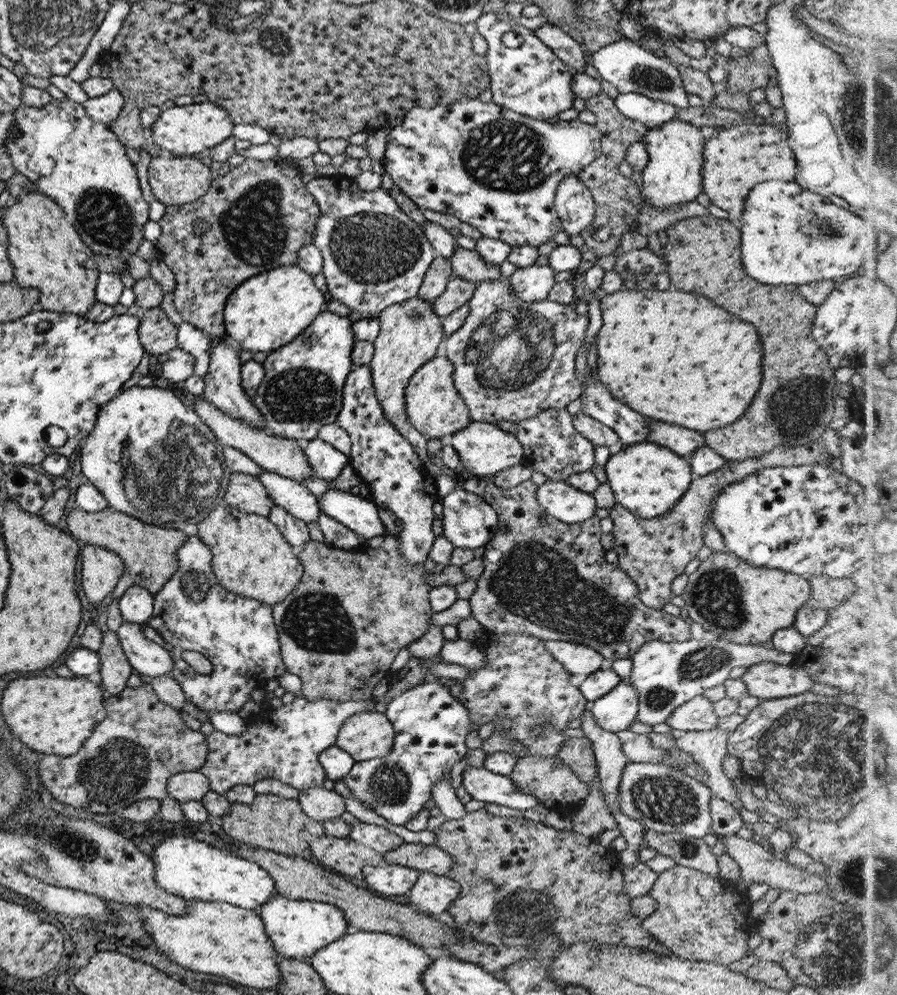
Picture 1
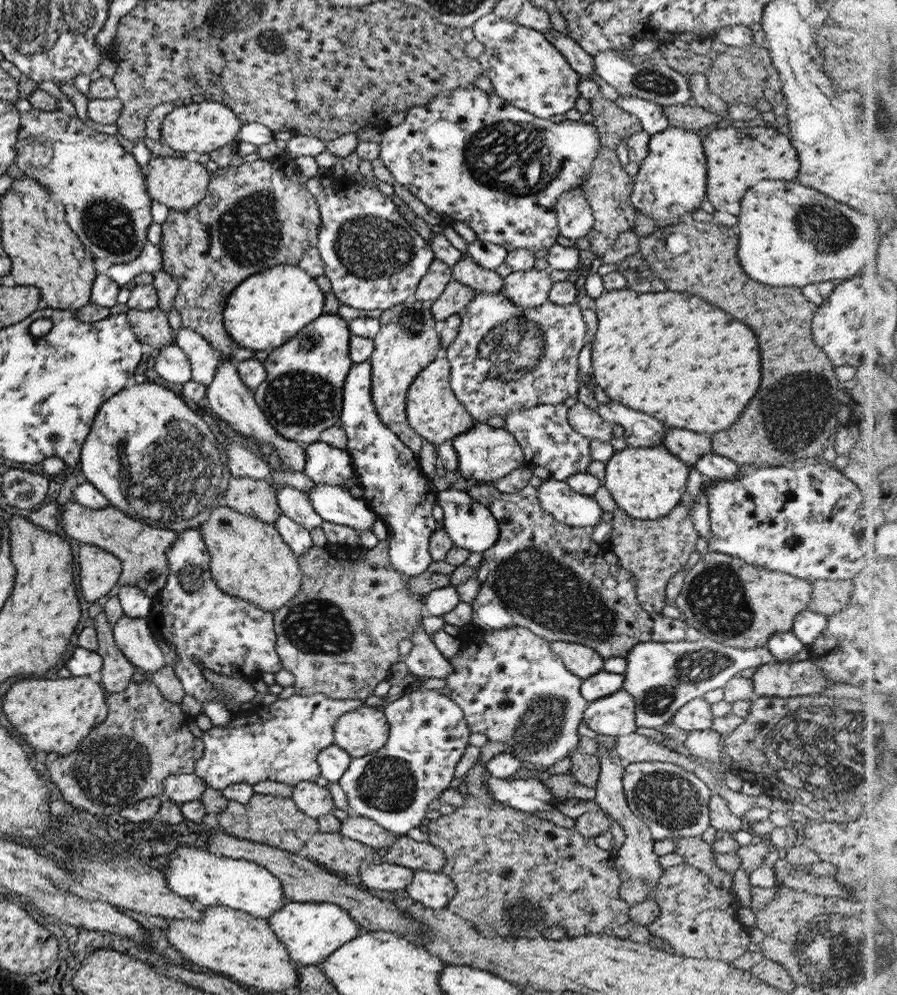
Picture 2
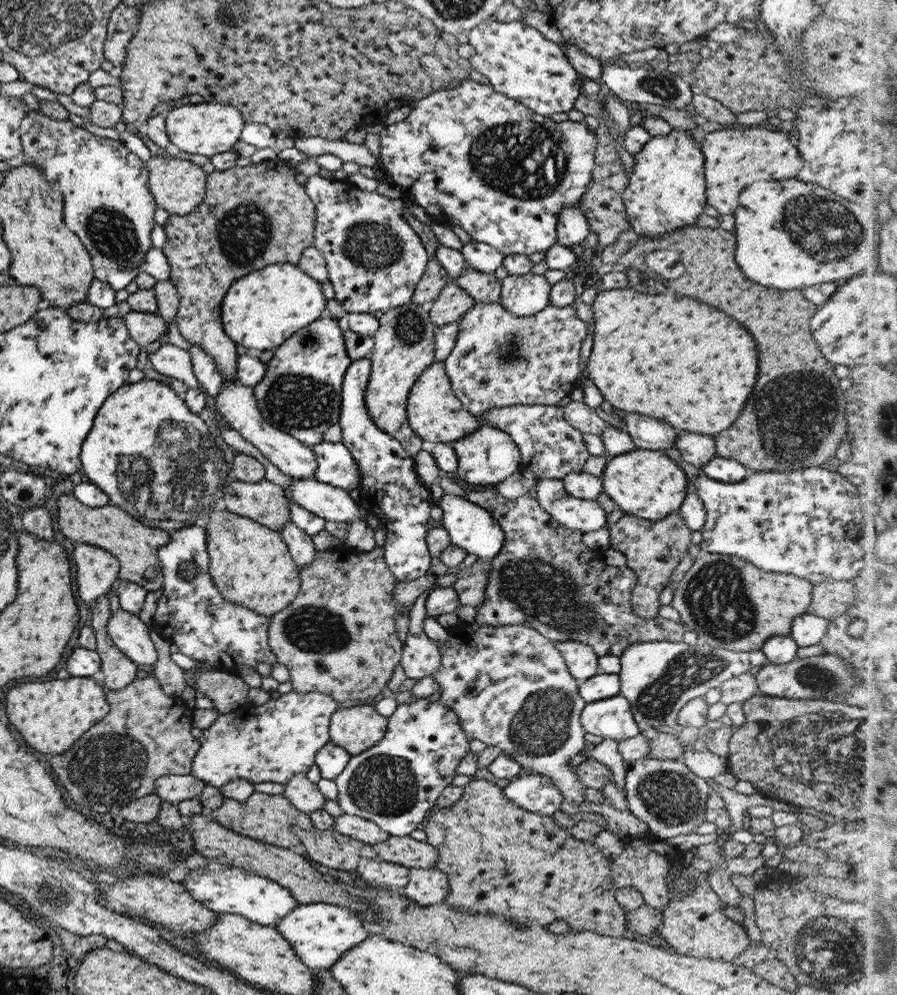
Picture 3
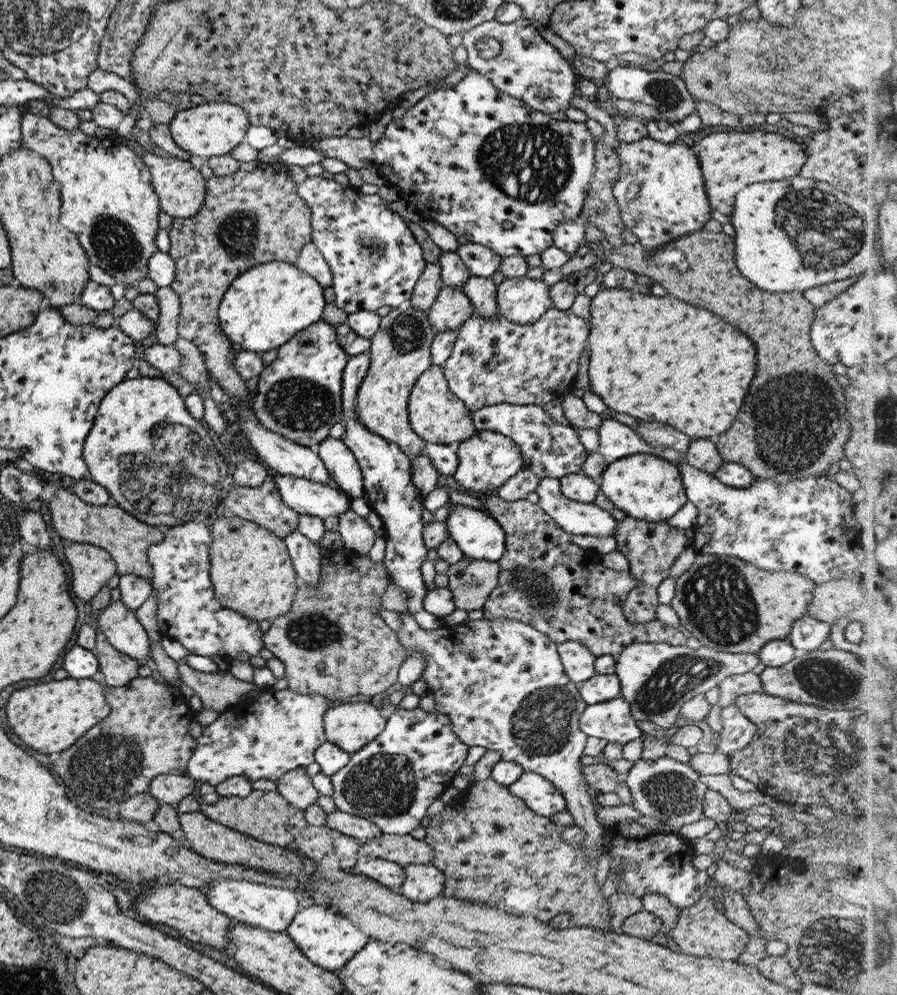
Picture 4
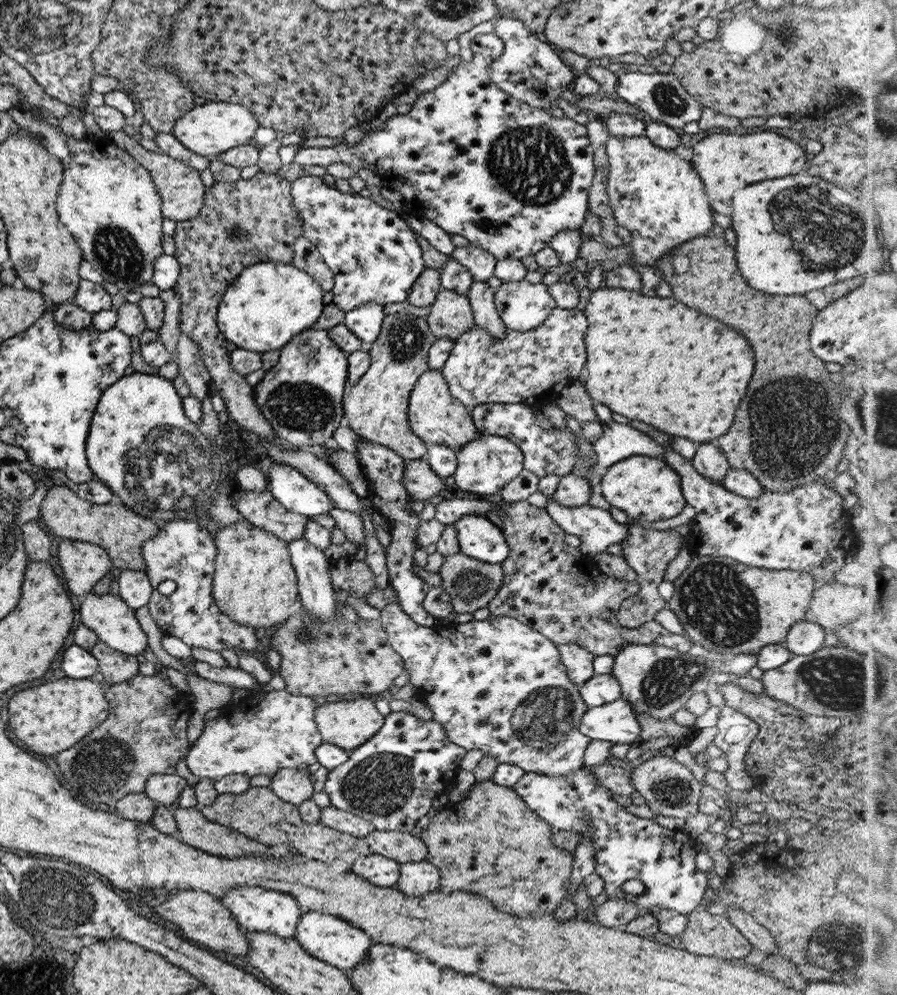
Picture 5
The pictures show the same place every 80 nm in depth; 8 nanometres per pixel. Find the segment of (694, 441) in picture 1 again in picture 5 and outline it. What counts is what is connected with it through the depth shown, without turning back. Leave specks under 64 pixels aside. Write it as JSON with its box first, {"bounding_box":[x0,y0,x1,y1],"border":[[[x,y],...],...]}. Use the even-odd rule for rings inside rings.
{"bounding_box":[690,442,730,484],"border":[[[710,442],[697,444],[695,452],[690,458],[690,463],[695,472],[719,484],[722,481],[722,476],[725,476],[730,468],[721,449],[711,445]]]}

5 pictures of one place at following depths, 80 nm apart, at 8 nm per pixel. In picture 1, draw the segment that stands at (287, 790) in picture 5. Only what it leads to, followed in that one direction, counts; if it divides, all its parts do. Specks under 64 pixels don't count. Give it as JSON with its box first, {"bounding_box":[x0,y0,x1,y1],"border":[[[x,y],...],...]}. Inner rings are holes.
{"bounding_box":[299,786,345,823],"border":[[[311,786],[299,790],[299,806],[301,810],[317,823],[330,818],[339,818],[345,812],[343,797],[334,790],[323,790],[319,786]]]}

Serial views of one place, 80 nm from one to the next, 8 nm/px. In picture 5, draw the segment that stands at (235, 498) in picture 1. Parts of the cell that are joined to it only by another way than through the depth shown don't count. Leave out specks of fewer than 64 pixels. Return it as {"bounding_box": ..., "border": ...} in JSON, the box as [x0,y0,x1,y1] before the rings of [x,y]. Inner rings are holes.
{"bounding_box":[234,486,307,543],"border":[[[268,486],[261,494],[245,491],[234,500],[234,507],[246,522],[274,534],[288,543],[302,537],[307,516],[283,508],[271,496]]]}

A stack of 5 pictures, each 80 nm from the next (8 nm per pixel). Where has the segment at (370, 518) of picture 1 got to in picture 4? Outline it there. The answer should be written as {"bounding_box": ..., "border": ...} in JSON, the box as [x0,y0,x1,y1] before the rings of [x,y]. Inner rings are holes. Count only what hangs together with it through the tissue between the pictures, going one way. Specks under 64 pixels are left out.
{"bounding_box":[271,472,349,519],"border":[[[278,472],[271,474],[281,500],[298,514],[323,519],[339,517],[349,509],[348,498],[329,488],[329,485]]]}

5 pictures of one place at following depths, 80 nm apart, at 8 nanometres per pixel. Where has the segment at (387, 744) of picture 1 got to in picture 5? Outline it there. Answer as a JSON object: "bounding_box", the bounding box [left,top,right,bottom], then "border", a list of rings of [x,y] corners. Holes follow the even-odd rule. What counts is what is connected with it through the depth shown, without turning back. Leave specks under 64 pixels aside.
{"bounding_box":[313,698,384,752],"border":[[[359,698],[331,703],[322,702],[321,706],[315,707],[313,722],[323,743],[332,744],[349,752],[379,731],[384,716],[375,709],[375,704],[371,700]]]}

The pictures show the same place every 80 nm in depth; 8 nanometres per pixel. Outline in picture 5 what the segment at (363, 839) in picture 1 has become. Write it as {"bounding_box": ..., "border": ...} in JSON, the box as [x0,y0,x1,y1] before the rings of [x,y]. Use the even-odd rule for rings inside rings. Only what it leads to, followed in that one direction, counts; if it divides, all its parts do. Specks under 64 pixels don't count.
{"bounding_box":[320,805,374,837],"border":[[[331,805],[320,809],[320,823],[330,829],[353,837],[363,837],[374,832],[374,826],[361,817],[343,810],[337,810]]]}

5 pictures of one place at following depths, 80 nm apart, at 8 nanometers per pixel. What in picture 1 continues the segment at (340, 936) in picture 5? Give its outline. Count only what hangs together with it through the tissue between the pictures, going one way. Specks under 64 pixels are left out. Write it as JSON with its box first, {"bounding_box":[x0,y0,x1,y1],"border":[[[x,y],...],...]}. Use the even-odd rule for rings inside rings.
{"bounding_box":[256,893,351,960],"border":[[[273,893],[256,913],[264,926],[264,933],[271,941],[273,950],[283,958],[307,960],[316,950],[351,931],[343,913],[333,904],[321,901],[291,900]]]}

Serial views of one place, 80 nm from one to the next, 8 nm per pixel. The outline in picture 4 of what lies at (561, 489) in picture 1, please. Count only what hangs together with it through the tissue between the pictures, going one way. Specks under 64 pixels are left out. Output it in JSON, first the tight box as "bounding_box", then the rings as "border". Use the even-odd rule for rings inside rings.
{"bounding_box":[534,478,616,537],"border":[[[557,478],[539,479],[534,490],[539,505],[561,530],[572,535],[611,537],[616,525],[610,513],[593,502],[581,504],[561,496]]]}

